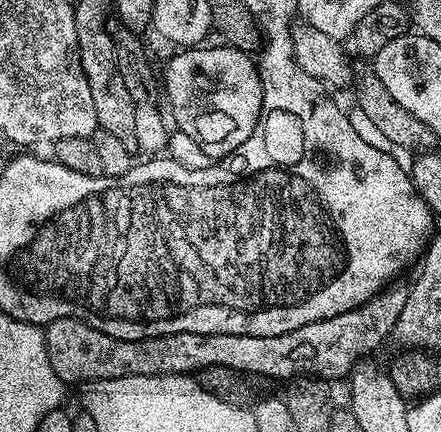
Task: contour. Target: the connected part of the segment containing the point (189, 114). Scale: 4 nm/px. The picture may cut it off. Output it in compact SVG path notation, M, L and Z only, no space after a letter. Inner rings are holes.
M228 44L209 45L177 52L165 66L163 94L169 97L176 129L191 136L209 158L216 160L251 136L261 118L263 88L257 63L246 51Z

